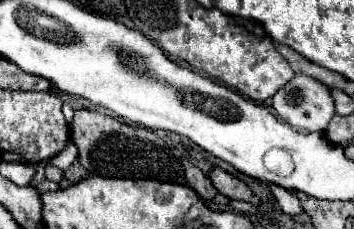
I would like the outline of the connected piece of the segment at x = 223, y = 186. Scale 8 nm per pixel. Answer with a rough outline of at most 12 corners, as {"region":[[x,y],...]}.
{"region":[[222,168],[210,172],[216,190],[226,198],[252,204],[256,196],[242,180]]}

